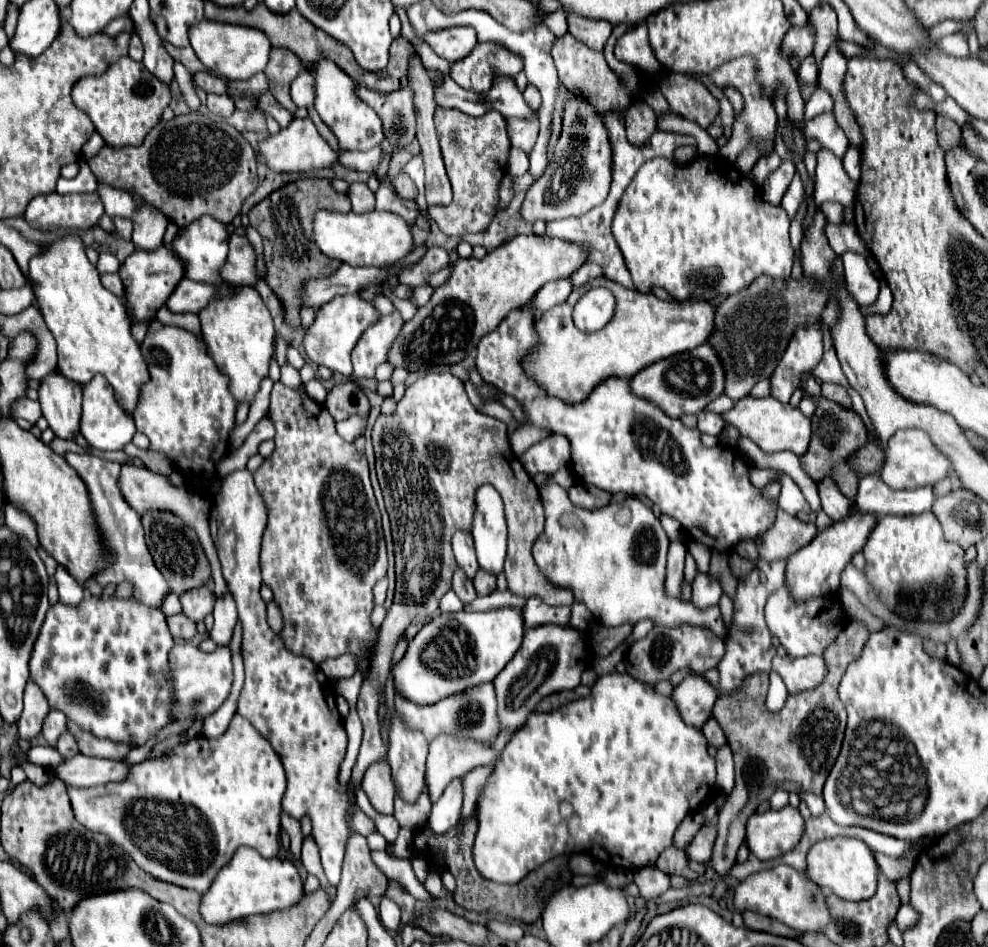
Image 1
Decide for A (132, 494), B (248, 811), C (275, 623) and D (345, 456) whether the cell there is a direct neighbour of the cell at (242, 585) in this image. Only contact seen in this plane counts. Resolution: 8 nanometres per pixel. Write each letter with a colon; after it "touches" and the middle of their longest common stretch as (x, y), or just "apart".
A: touches (214, 545)
B: touches (273, 750)
C: touches (267, 621)
D: touches (264, 526)

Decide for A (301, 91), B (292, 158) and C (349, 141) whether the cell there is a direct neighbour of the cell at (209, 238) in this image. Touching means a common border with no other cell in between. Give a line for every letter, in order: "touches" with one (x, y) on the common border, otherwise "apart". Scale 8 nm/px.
A: apart
B: apart
C: apart

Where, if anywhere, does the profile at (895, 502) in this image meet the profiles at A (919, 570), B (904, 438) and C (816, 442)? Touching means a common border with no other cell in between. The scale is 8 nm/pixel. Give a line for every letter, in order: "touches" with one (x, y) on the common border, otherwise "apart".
A: touches (903, 515)
B: touches (901, 489)
C: touches (857, 488)

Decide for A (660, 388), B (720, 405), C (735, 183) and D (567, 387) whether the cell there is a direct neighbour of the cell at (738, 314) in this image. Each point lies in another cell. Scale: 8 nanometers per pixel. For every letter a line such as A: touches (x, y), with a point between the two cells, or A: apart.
A: touches (720, 363)
B: touches (728, 397)
C: touches (751, 283)
D: touches (712, 324)

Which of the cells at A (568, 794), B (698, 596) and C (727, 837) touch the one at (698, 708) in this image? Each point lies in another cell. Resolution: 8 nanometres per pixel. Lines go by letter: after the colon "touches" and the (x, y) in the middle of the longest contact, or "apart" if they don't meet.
A: touches (682, 714)
B: apart
C: touches (713, 705)

